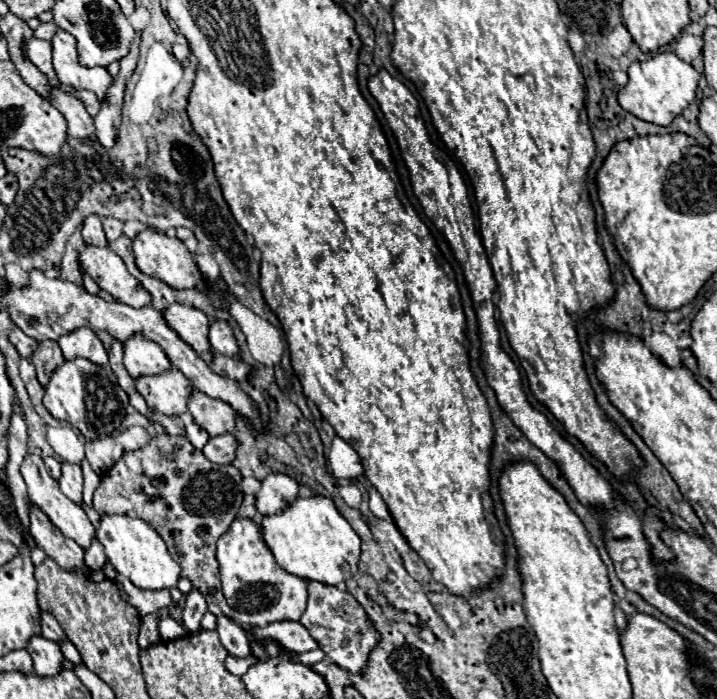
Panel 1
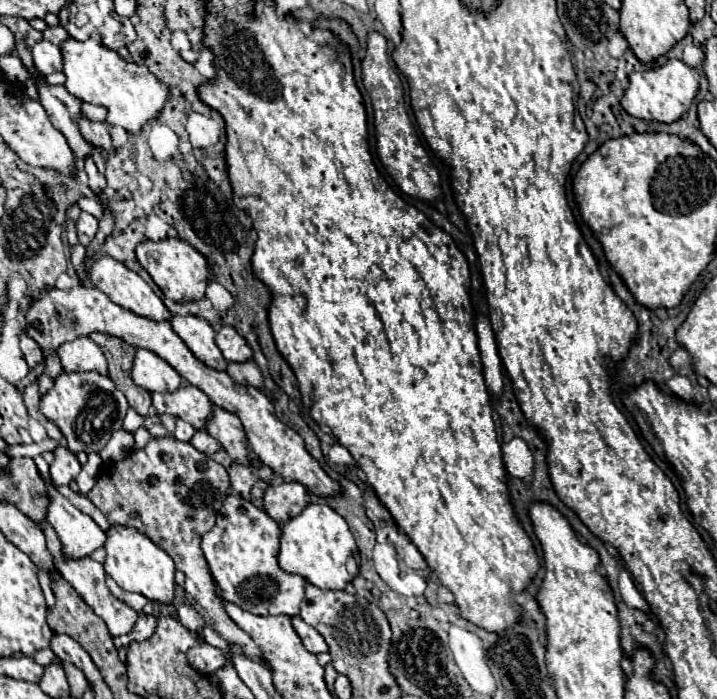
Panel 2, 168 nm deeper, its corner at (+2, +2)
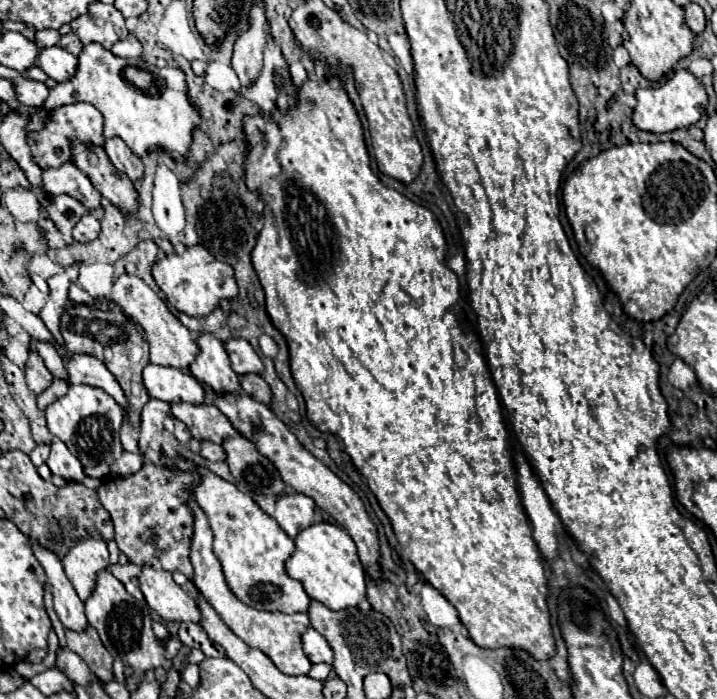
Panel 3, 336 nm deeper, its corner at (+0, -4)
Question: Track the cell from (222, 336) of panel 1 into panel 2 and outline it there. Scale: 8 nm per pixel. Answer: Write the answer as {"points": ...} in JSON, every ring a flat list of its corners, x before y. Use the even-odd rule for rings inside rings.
{"points":[[222,326,218,330,216,344,228,362,248,362,254,358,254,352,248,342,232,326]]}

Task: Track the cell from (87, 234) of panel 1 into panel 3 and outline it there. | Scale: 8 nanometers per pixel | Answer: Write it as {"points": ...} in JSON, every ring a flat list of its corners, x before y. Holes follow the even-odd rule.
{"points":[[88,214,88,216,82,216,80,222,74,226,74,240,76,242,82,242,82,244,88,244,92,240,96,240,100,234,100,222,94,214]]}

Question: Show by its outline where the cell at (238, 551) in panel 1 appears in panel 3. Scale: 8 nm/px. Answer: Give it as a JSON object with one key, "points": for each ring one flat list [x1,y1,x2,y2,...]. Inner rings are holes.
{"points":[[192,462,188,464,192,472,202,476,196,488,196,502,208,516,214,532,214,554,222,564,226,584,234,596,256,610,282,614,306,612,310,596,304,586,298,580,292,580,284,570,284,562,292,554,294,540,276,524,276,520,272,520,272,516,262,512,248,494,240,492,234,484,208,472,206,468]]}

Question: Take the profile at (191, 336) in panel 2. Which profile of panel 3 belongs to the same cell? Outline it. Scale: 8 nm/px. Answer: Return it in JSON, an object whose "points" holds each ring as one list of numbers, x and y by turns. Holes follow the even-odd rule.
{"points":[[208,332,198,334,194,342,198,346,198,356,188,366,192,376,204,382,214,394,240,392,240,376,232,370,224,344]]}

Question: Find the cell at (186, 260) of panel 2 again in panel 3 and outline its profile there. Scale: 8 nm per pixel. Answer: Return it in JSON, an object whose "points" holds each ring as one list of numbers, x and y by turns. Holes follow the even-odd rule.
{"points":[[198,244,186,248,184,254,170,254,156,260,152,266,152,276,160,290,166,294,168,304,172,304,178,312,184,312,188,316,208,316,220,300,230,300,238,294,232,268,224,262,218,262,206,248]]}

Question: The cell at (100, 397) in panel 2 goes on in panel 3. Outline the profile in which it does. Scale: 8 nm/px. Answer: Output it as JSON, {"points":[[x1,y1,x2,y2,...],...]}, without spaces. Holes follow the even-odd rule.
{"points":[[70,386,70,390,46,408,48,430,58,436,68,450,84,464,96,466,100,462,112,464,122,454,120,426,124,420,124,408,102,388,94,386]]}

